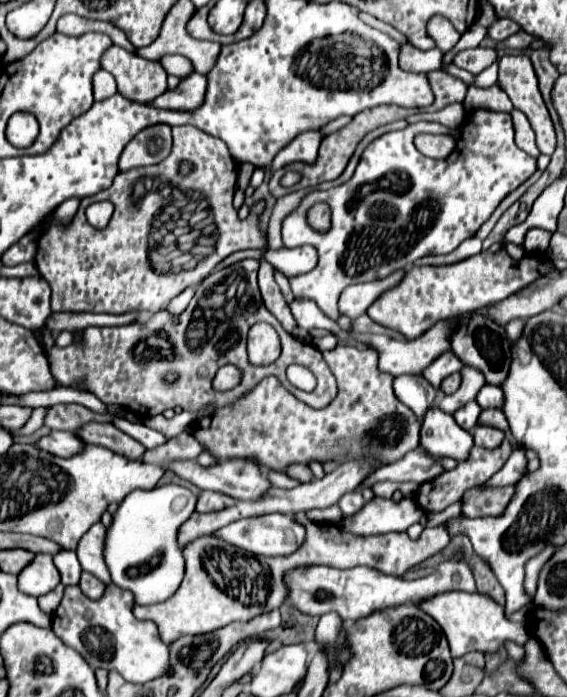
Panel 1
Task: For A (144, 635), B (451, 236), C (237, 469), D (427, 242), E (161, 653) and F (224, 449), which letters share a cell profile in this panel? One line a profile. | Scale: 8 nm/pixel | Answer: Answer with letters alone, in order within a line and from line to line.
A E
B D
C
F

